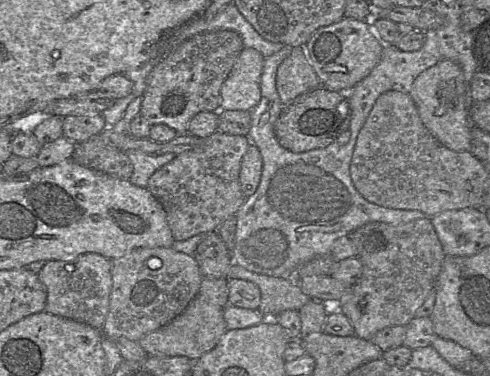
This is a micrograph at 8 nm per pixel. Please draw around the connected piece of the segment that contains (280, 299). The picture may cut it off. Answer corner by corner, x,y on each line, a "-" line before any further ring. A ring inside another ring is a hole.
233,263
228,278
239,278
255,283
261,292
259,310
266,319
275,319
285,310
299,310
310,298
290,277
276,277
260,274

